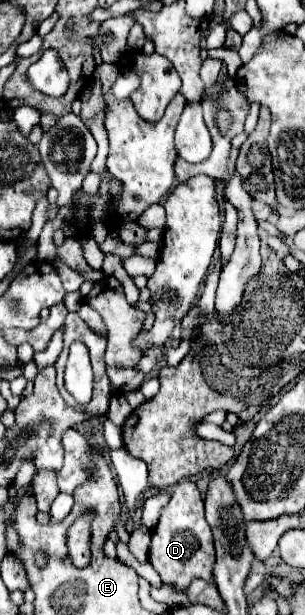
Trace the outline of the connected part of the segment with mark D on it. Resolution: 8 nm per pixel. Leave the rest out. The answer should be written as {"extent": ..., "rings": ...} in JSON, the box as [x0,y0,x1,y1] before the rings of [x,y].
{"extent":[149,480,213,590],"rings":[[[181,480],[173,492],[169,504],[163,508],[159,516],[159,524],[151,532],[151,548],[149,562],[159,572],[163,584],[175,584],[179,590],[185,590],[191,578],[209,580],[213,570],[213,536],[211,528],[205,520],[203,498],[191,480]]]}

